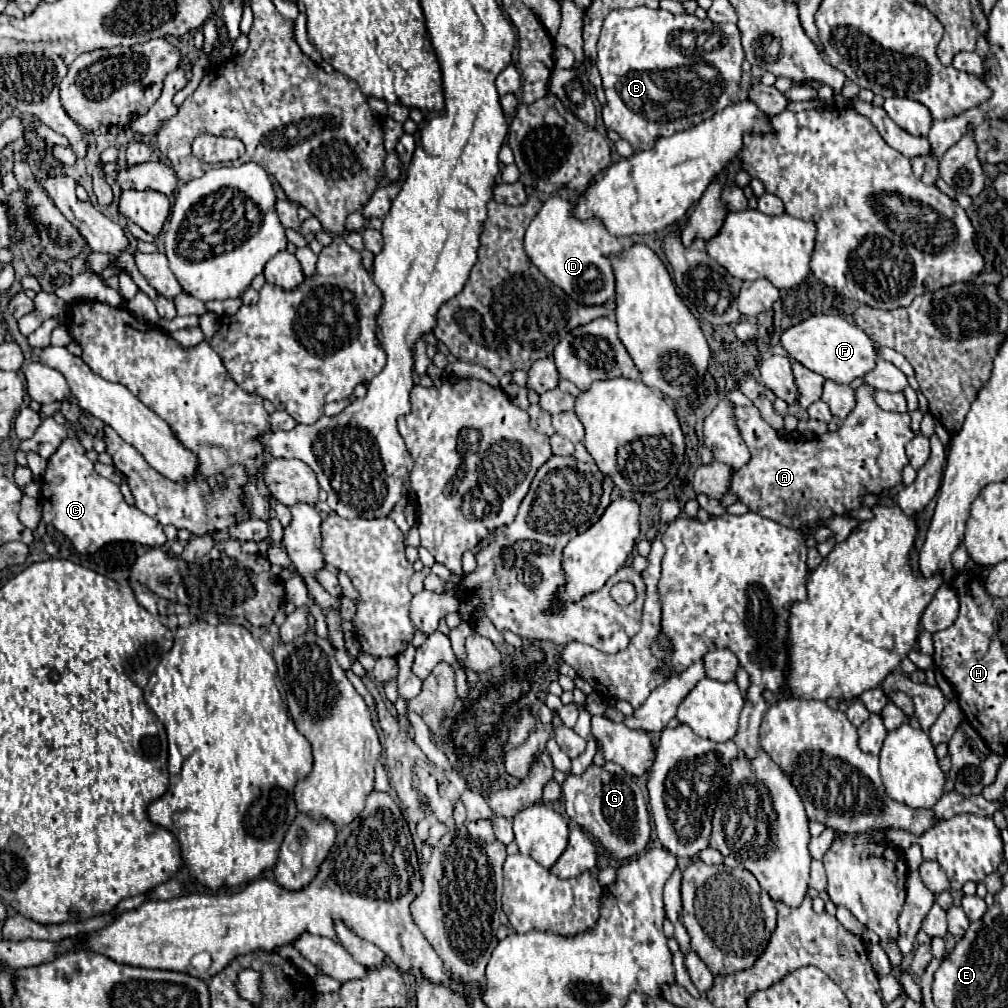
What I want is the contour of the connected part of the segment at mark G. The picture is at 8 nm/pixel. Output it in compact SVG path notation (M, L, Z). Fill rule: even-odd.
M589 766L581 776L567 776L561 784L565 810L595 842L599 842L613 860L627 860L641 854L651 836L647 800L637 776L609 774L605 768Z

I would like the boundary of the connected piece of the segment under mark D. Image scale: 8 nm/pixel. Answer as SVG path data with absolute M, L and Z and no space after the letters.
M557 196L549 198L525 232L525 254L545 278L559 286L567 296L575 296L577 304L607 304L615 298L615 276L607 256L621 252L623 244L619 238L611 236L597 218L581 222L571 216L571 210L573 204L569 200Z

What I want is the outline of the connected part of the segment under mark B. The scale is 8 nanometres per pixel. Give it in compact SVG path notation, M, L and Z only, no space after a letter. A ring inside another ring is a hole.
M647 6L619 8L605 18L597 50L607 96L603 122L637 152L651 150L661 136L673 136L713 118L737 100L745 52L735 24L713 24L691 14L673 16Z

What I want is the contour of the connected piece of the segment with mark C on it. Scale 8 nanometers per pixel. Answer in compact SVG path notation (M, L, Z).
M75 436L65 438L49 458L43 476L43 504L51 504L51 508L43 508L43 522L53 524L61 534L65 534L81 554L93 554L109 542L137 542L143 546L165 544L163 526L139 508L129 506L119 484L101 478L95 472L93 462L85 456L85 448Z

